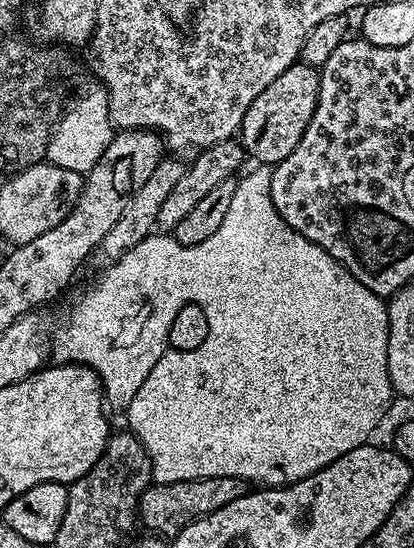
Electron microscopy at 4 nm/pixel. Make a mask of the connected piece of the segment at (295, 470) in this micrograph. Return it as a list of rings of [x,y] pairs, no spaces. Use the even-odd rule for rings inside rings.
[[[267,165],[252,166],[252,171],[236,182],[229,213],[221,221],[221,229],[213,237],[201,241],[201,245],[183,247],[171,233],[152,233],[143,238],[106,268],[107,271],[75,304],[67,315],[67,328],[54,332],[53,359],[56,364],[81,363],[99,374],[103,383],[105,403],[108,408],[127,407],[127,423],[131,434],[136,435],[151,459],[151,477],[157,483],[193,481],[201,477],[237,477],[249,485],[263,489],[289,487],[291,484],[325,469],[337,457],[345,457],[349,449],[357,449],[379,427],[387,415],[393,400],[393,388],[389,377],[389,313],[384,306],[384,296],[367,291],[353,273],[343,268],[335,258],[295,232],[277,213],[271,200],[271,172]],[[185,304],[195,304],[205,313],[209,332],[197,349],[172,351],[167,346],[173,317]]]

